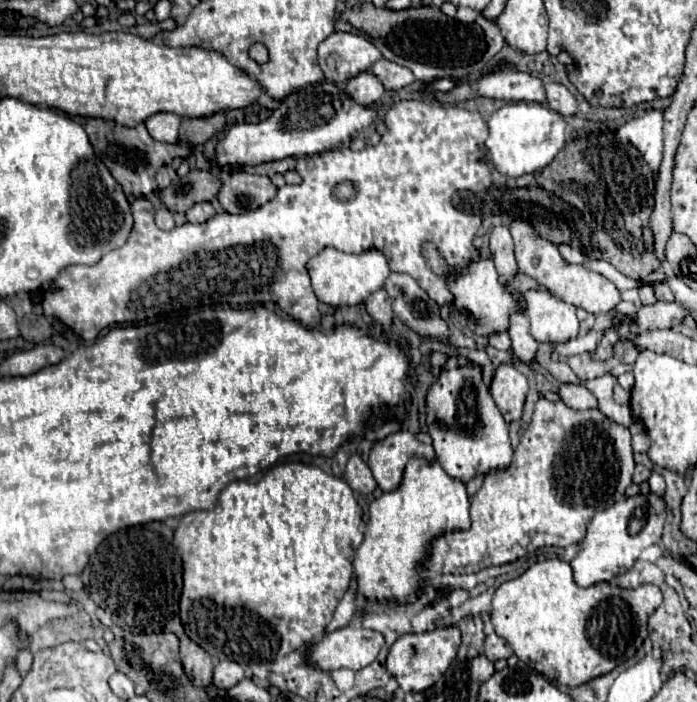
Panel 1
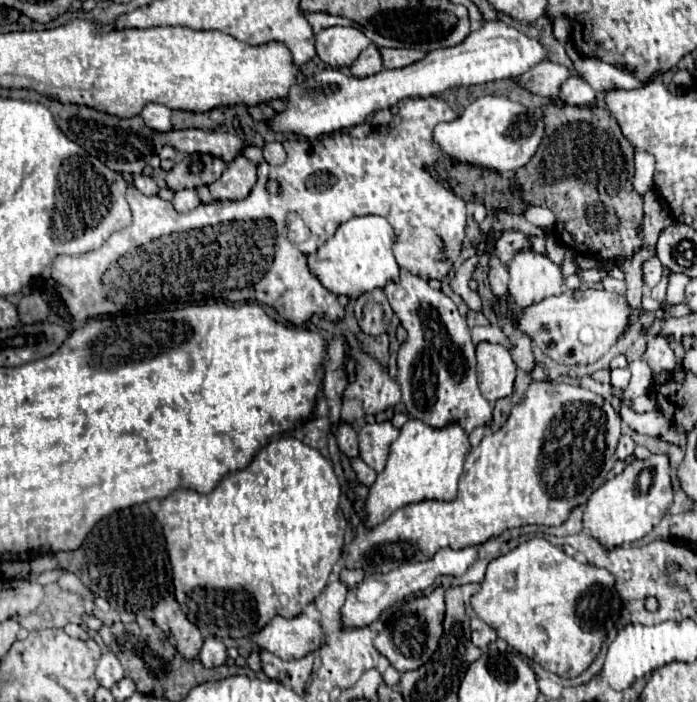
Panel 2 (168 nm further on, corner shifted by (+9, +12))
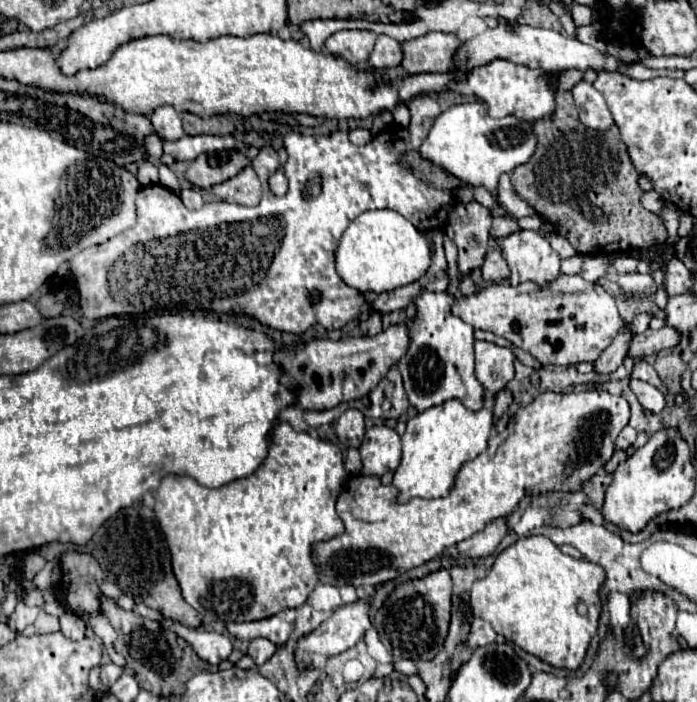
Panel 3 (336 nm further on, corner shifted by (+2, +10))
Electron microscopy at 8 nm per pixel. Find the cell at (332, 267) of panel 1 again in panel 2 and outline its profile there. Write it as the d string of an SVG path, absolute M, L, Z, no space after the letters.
M374 214L356 216L344 222L336 230L336 234L328 238L326 244L320 246L318 252L308 258L308 264L328 290L348 298L358 298L364 292L384 288L390 280L396 282L400 278L400 266L396 264L392 252L394 238L394 228L388 224L386 218Z

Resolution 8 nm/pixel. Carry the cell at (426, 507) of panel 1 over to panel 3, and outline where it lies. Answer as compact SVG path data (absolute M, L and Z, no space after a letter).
M485 398L485 406L479 412L467 410L459 400L447 400L441 406L433 406L423 414L417 414L407 422L407 430L401 436L403 456L395 470L393 486L397 488L397 502L405 504L411 498L443 498L455 484L461 466L483 452L489 440L489 432L495 424L493 398Z

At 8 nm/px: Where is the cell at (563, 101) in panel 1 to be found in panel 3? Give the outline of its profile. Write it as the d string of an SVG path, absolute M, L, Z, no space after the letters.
M579 82L571 90L575 106L579 108L579 120L593 130L607 130L613 124L605 98L589 82Z

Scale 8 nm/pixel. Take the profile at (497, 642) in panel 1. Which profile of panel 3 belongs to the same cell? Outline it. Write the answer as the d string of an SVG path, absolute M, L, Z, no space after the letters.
M475 618L473 624L471 624L471 632L469 632L469 646L471 648L479 648L479 646L487 646L491 642L495 642L497 634L495 630L491 628L489 622L481 620L481 618Z

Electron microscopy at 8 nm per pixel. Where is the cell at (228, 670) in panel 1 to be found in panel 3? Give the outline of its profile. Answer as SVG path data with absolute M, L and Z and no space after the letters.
M162 622L163 629L171 630L179 636L183 636L191 646L193 650L197 652L197 656L213 666L221 664L223 660L229 658L231 650L233 650L233 644L227 636L219 634L219 632L199 632L199 630L189 630L189 628L173 622Z

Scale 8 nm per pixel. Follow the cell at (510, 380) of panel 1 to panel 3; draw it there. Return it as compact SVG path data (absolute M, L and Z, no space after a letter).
M475 342L475 376L487 394L497 394L507 388L515 376L515 354L511 348L501 348L491 342Z

